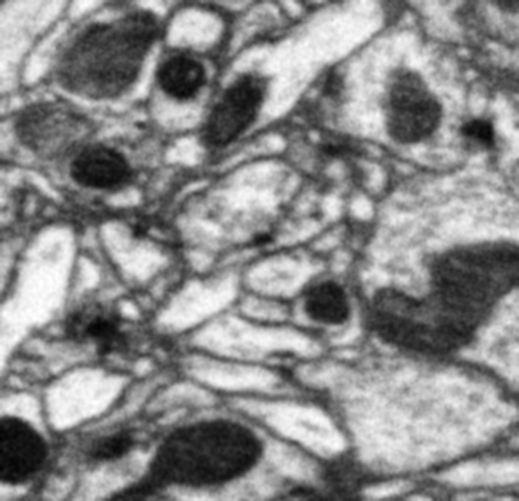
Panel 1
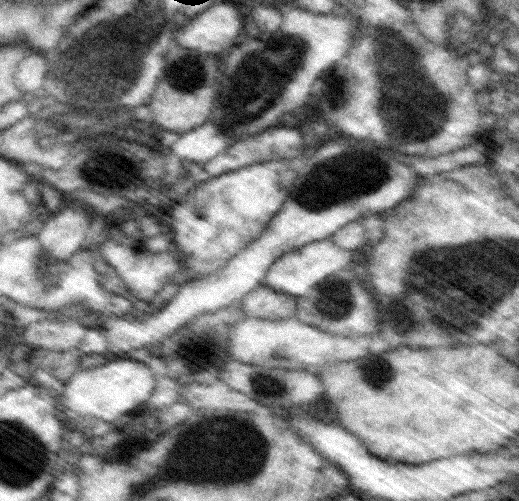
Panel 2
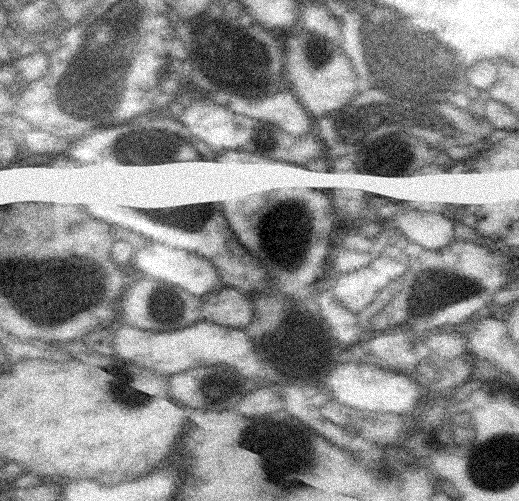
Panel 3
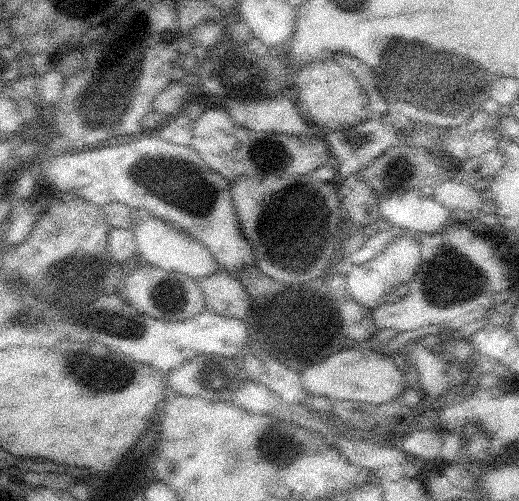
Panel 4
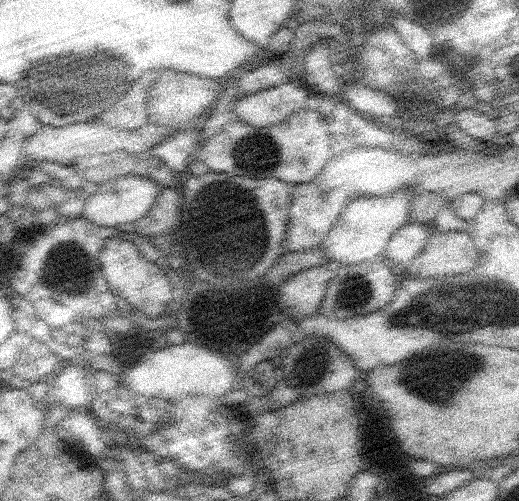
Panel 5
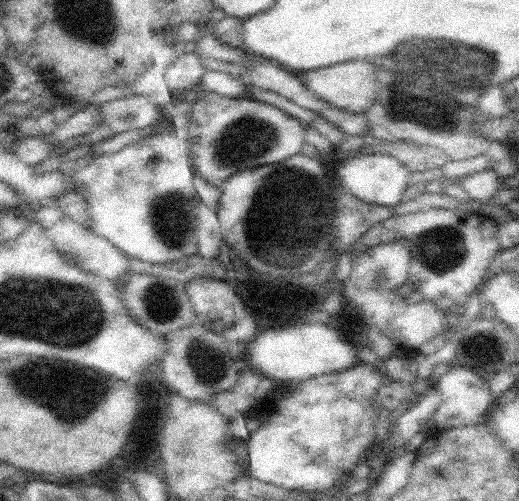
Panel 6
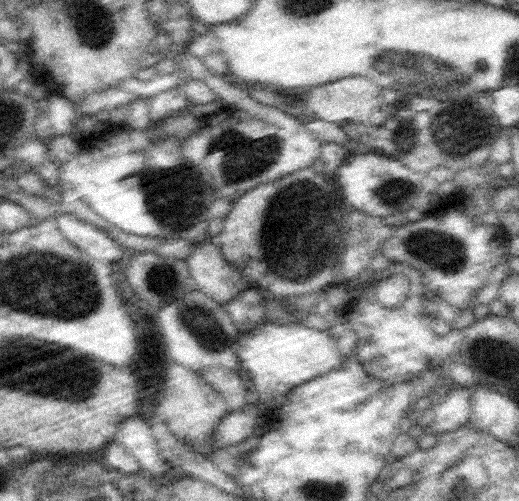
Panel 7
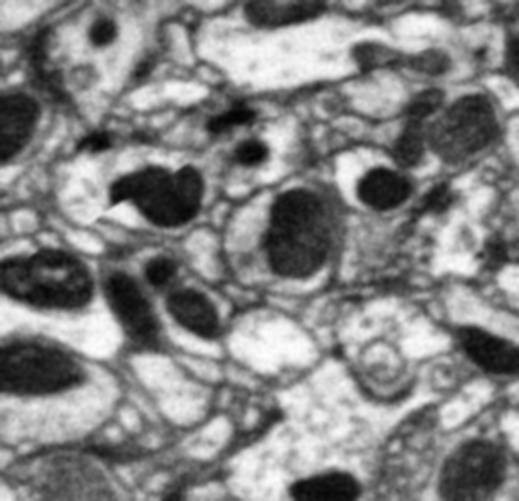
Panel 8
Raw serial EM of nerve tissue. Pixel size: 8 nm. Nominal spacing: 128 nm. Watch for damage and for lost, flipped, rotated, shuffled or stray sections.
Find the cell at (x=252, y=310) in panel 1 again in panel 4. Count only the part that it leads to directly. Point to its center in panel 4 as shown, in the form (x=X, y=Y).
(x=226, y=297)

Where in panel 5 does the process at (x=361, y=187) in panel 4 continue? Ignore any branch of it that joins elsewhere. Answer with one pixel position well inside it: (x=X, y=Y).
(x=163, y=217)

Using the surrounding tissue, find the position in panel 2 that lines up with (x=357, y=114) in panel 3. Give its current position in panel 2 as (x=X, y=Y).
(x=148, y=128)

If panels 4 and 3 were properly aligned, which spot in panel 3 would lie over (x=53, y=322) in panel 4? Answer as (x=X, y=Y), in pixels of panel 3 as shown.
(x=41, y=331)

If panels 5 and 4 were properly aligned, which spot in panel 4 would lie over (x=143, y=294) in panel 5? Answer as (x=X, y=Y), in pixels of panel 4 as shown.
(x=375, y=294)

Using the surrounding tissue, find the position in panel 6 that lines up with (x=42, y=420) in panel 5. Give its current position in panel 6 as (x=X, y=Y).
(x=473, y=407)

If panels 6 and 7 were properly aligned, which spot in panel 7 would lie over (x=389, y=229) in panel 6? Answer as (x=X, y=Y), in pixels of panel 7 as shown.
(x=402, y=239)

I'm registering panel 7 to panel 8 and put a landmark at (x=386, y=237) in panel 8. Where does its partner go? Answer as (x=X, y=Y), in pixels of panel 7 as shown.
(x=387, y=239)

